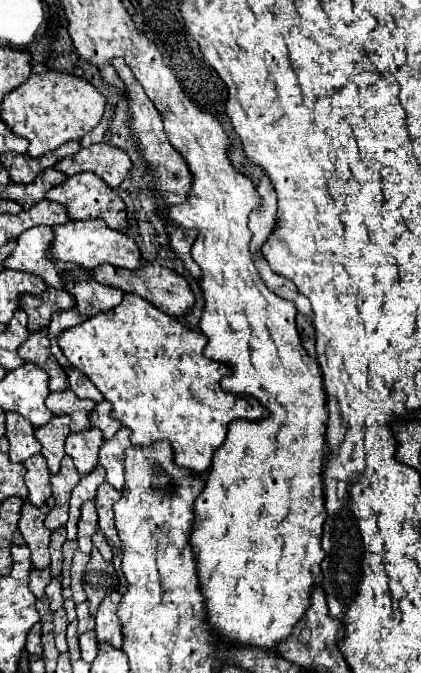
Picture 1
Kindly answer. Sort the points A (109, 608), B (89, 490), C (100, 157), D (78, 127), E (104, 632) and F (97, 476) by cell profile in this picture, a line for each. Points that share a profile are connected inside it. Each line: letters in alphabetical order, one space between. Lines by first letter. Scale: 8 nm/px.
A E
B F
C
D

